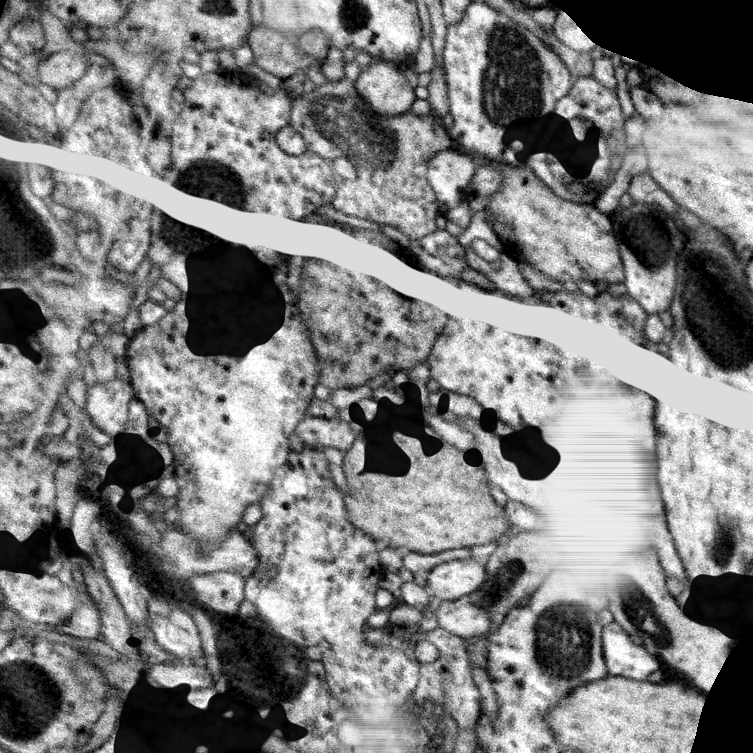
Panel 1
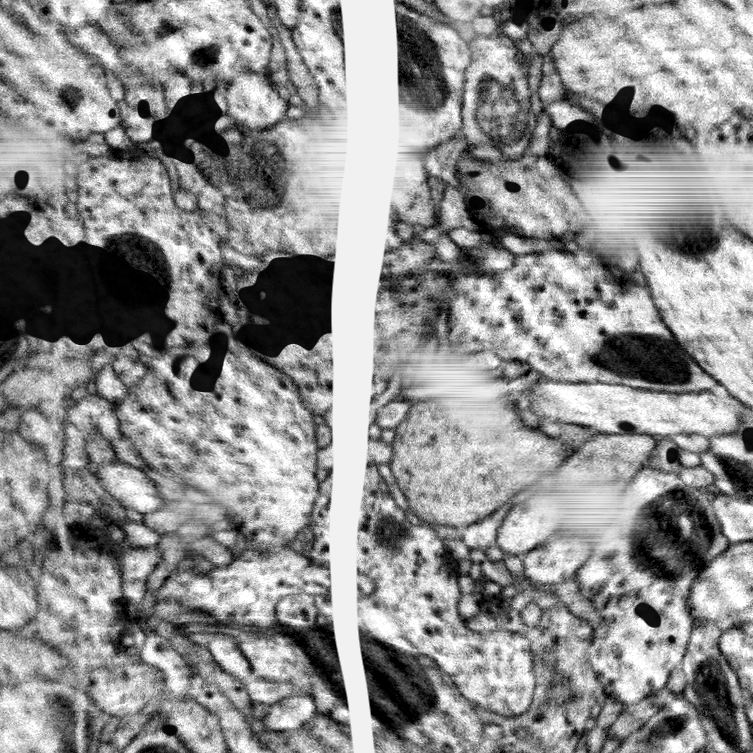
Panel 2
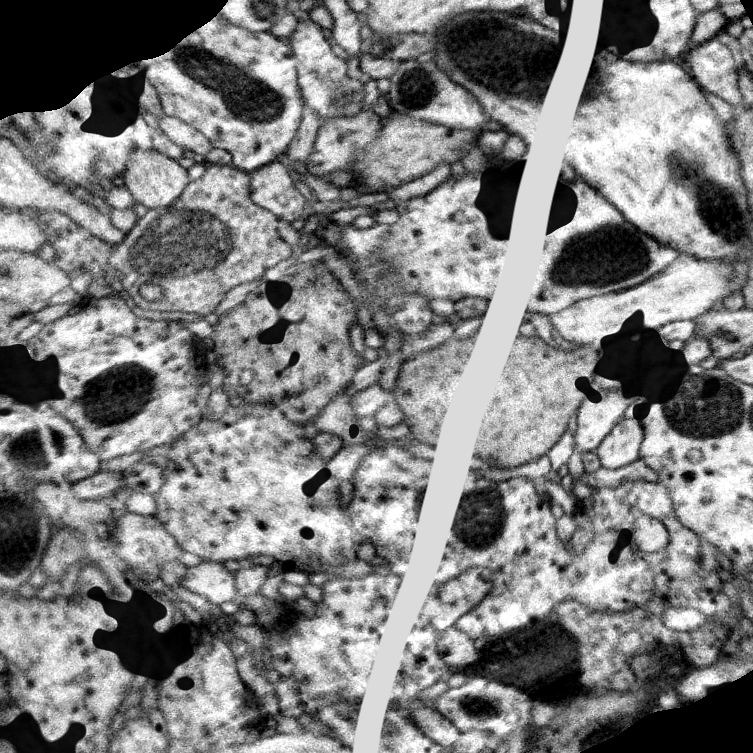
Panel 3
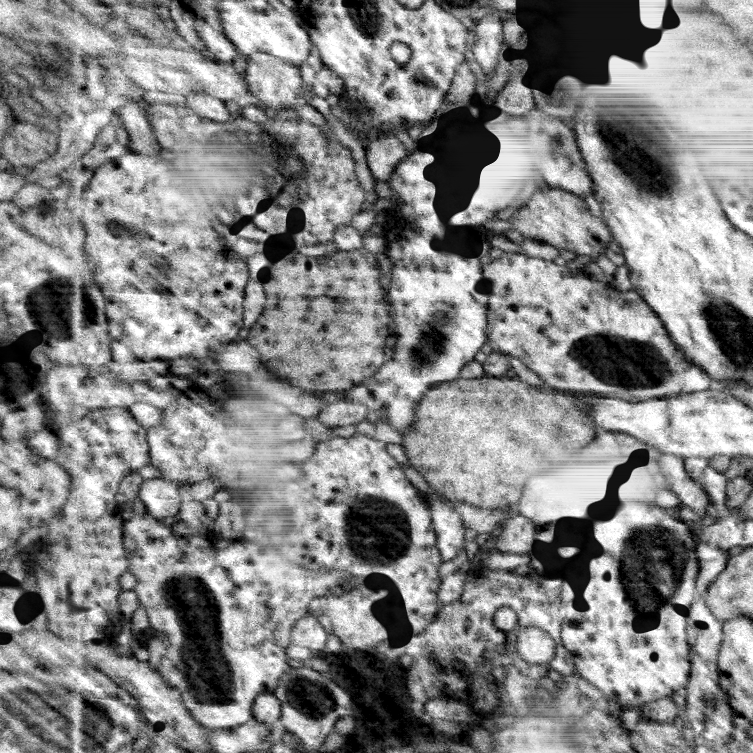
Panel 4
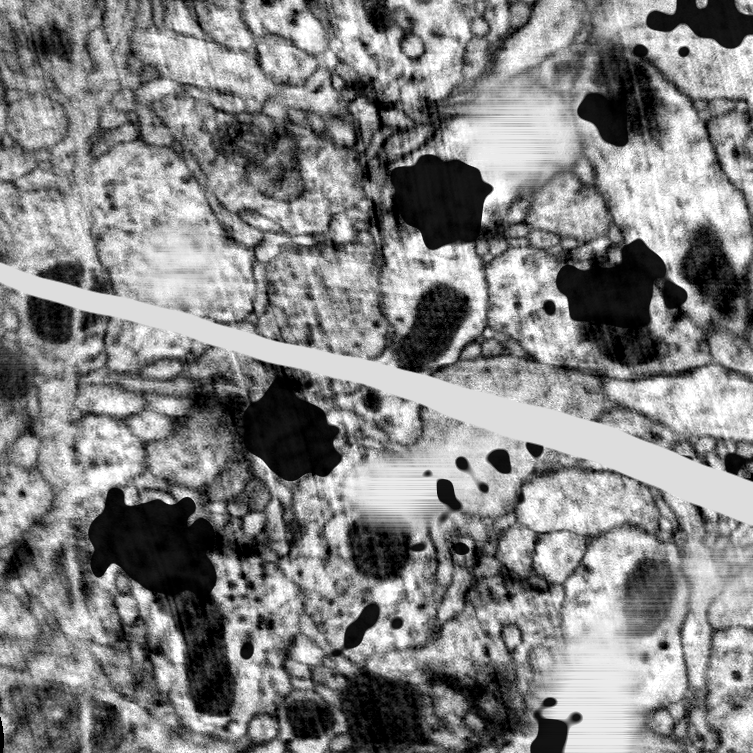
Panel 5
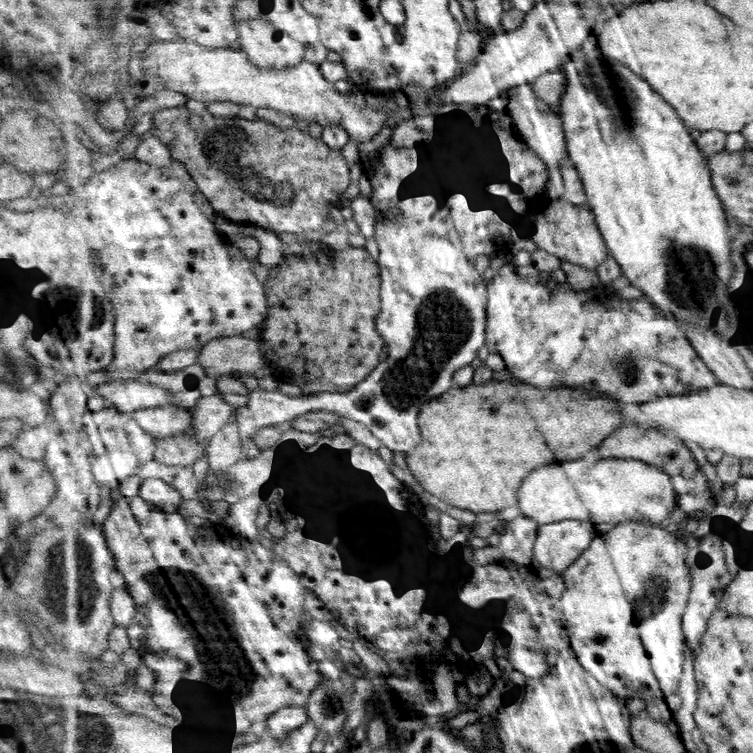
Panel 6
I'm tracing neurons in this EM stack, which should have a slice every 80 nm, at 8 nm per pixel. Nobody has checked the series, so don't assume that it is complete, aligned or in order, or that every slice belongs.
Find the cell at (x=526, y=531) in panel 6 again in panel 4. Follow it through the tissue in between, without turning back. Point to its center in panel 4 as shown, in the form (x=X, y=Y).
(x=519, y=537)

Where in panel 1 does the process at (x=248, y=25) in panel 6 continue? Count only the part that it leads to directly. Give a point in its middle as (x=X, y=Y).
(x=384, y=89)

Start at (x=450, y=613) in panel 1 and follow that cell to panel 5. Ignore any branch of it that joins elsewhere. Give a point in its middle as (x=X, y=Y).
(x=559, y=556)

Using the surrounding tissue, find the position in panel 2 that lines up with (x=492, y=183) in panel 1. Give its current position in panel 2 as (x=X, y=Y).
(x=438, y=172)

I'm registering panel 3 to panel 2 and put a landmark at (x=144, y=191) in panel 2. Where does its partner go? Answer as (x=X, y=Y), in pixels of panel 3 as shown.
(x=107, y=327)

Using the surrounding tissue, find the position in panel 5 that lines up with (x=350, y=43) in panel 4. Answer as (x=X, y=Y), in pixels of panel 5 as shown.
(x=364, y=36)

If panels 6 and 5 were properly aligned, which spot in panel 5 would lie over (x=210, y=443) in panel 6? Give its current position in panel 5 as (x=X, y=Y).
(x=219, y=457)

